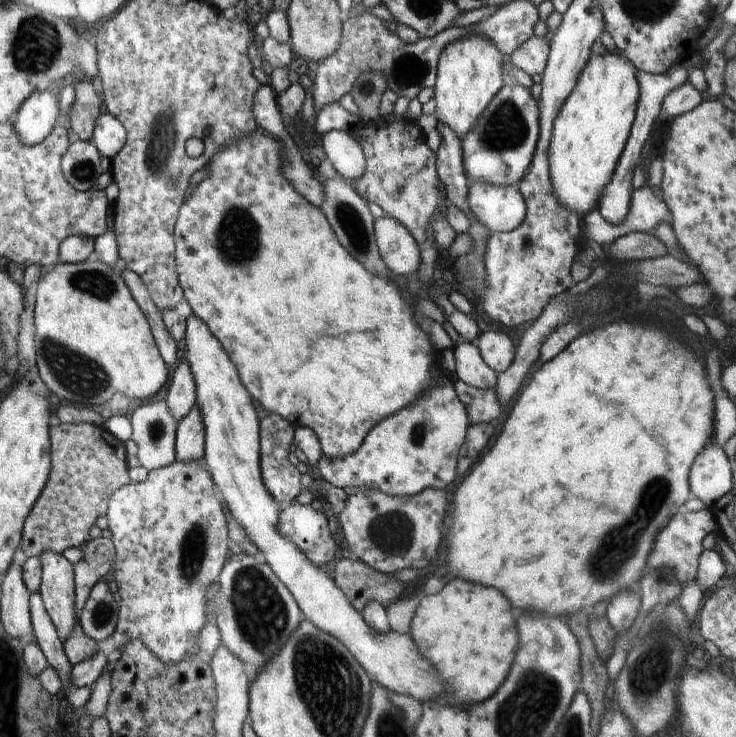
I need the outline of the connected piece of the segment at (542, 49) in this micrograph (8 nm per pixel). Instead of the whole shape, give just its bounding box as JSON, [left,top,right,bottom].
[506,35,550,77]

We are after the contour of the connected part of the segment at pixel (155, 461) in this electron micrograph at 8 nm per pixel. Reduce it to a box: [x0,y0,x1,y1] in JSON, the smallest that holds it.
[130,401,178,472]

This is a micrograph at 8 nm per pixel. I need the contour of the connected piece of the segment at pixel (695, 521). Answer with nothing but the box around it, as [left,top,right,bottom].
[648,508,718,586]

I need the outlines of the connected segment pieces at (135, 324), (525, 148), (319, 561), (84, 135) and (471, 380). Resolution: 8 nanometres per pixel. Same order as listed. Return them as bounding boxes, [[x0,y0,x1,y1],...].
[[34,259,168,409],[461,83,541,186],[278,501,337,567],[70,80,102,142],[453,340,498,389]]

